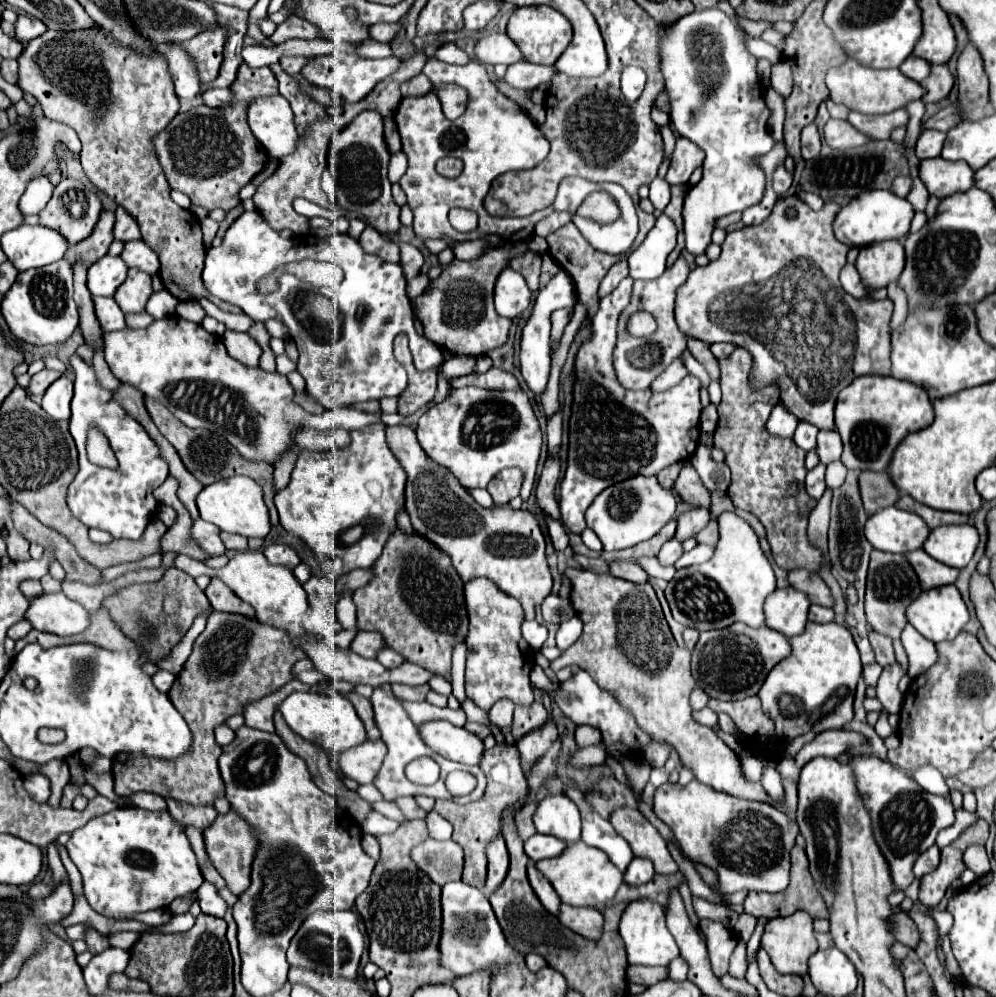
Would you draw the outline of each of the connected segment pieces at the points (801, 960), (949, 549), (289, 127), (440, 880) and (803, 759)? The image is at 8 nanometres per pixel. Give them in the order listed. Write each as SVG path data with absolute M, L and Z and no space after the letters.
M795 912L791 916L785 918L773 918L767 922L763 938L761 938L761 946L767 950L773 966L777 968L777 972L781 974L797 974L797 976L807 976L807 960L811 954L817 952L819 944L815 938L815 930L813 930L813 918L807 912Z
M961 524L961 526L941 526L933 528L929 534L929 540L925 540L923 550L953 568L965 568L979 544L979 534L975 526L971 524Z
M281 94L251 102L249 126L257 140L265 146L267 154L273 158L289 154L299 138L293 124L291 106Z
M429 838L423 844L413 848L411 858L439 886L443 886L451 880L461 880L463 848L459 844L455 844L453 840L437 842L437 840Z
M825 730L815 736L813 742L805 744L797 754L795 754L795 766L803 768L809 760L817 756L829 756L829 758L839 758L845 750L853 750L867 742L865 736L851 732L851 730Z

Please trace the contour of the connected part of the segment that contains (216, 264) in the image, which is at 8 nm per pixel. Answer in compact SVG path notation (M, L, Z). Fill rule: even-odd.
M255 210L255 212L243 212L243 214L233 222L233 226L227 230L227 234L225 234L225 238L223 238L223 244L221 244L219 248L209 248L209 250L207 250L205 268L203 268L203 284L205 284L205 288L207 288L215 298L239 306L247 316L255 321L266 322L272 318L281 320L281 322L289 328L289 334L291 334L291 338L295 340L297 350L299 350L297 372L305 378L305 382L307 382L307 392L309 392L317 402L321 402L325 408L329 408L329 404L333 404L333 406L345 406L345 404L355 404L355 402L365 402L365 400L381 400L381 398L385 398L385 396L401 396L401 394L405 392L409 380L407 380L407 372L405 372L403 364L397 362L397 358L393 356L393 340L395 340L395 336L397 336L399 332L407 332L407 336L409 336L409 348L411 348L413 362L415 362L415 368L417 368L417 370L437 370L437 368L443 364L443 360L445 360L441 348L437 348L437 346L435 346L431 340L427 340L425 336L417 334L417 330L415 330L415 326L413 326L413 310L411 310L411 302L409 302L409 296L407 296L406 292L407 281L405 274L403 274L403 266L401 266L401 264L395 264L395 262L385 262L385 260L381 260L377 254L365 252L363 246L361 246L355 238L351 238L351 236L347 236L347 234L333 234L333 236L327 236L327 238L317 238L317 234L315 234L313 230L317 229L312 229L308 234L297 234L297 236L302 236L300 239L293 236L293 238L287 240L287 238L283 238L277 230L273 230L273 228L267 224L267 220L261 216L261 212L257 212L257 210ZM287 266L293 266L293 268L285 270L285 272L279 276L278 290L271 292L271 294L259 294L259 292L257 292L257 284L259 284L263 278L267 278L269 274L273 274L273 270L287 268ZM297 280L303 282L303 284L297 286Z

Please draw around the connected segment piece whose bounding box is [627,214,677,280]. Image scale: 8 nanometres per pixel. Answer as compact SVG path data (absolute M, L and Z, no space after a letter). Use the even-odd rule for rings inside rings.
M663 214L649 230L647 238L629 254L629 276L633 280L655 280L667 270L667 256L675 248L677 228Z

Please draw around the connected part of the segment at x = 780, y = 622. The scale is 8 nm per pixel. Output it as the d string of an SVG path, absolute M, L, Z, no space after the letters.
M793 586L775 590L765 600L767 626L785 634L787 638L797 636L805 630L809 606L811 606L809 596L805 596L805 592Z

